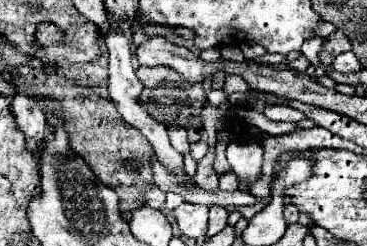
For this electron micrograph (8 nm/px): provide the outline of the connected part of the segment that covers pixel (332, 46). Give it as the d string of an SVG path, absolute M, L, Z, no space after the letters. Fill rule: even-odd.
M336 30L332 36L328 36L328 42L324 44L324 48L320 52L320 60L322 60L322 64L330 64L336 54L346 52L346 50L350 50L350 40L346 36L342 36L340 30Z

